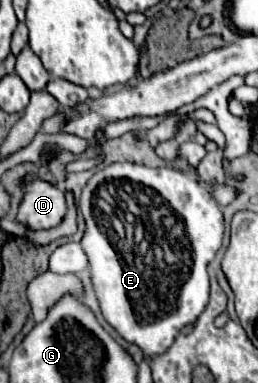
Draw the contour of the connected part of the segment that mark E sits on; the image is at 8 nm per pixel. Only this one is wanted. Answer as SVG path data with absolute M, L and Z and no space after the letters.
M111 163L93 173L81 191L79 209L85 219L81 247L89 257L91 281L103 317L147 355L165 353L181 327L193 325L209 303L207 265L223 239L223 213L213 195L187 173L137 163Z

